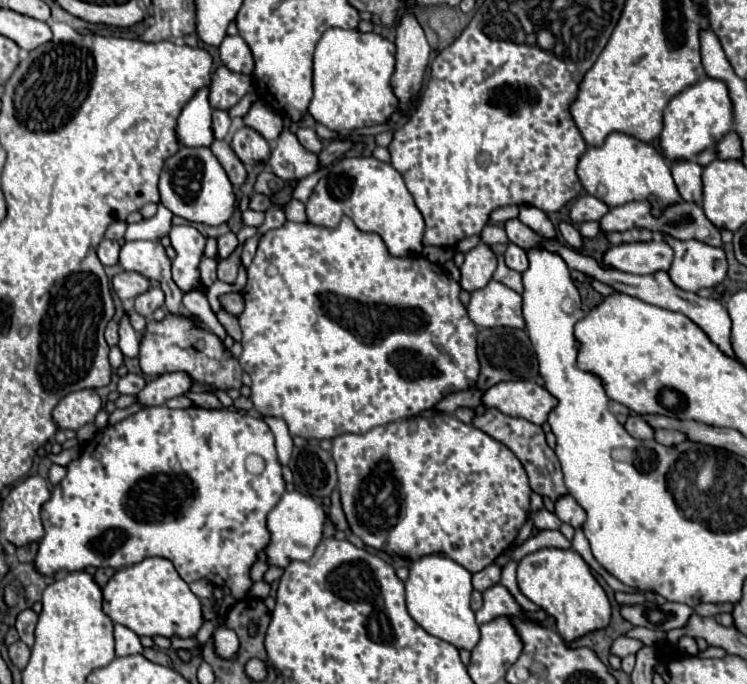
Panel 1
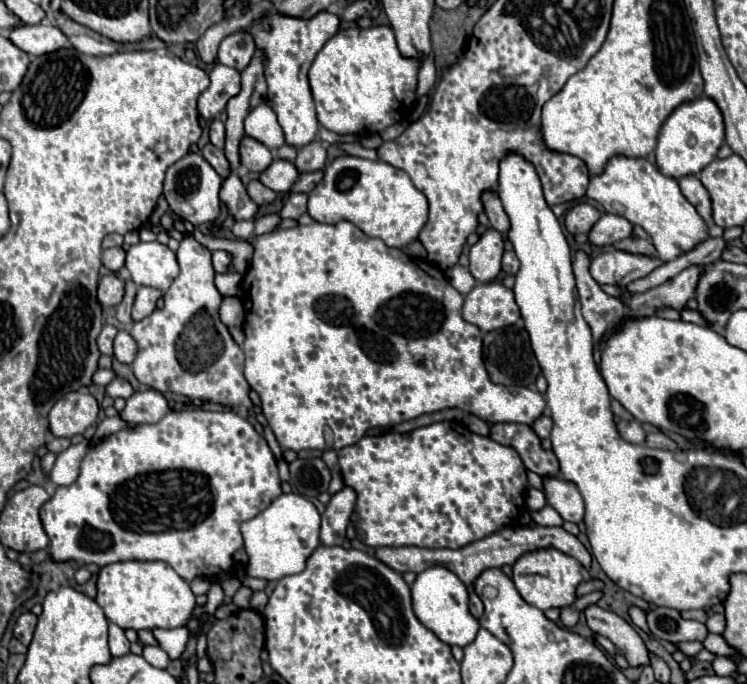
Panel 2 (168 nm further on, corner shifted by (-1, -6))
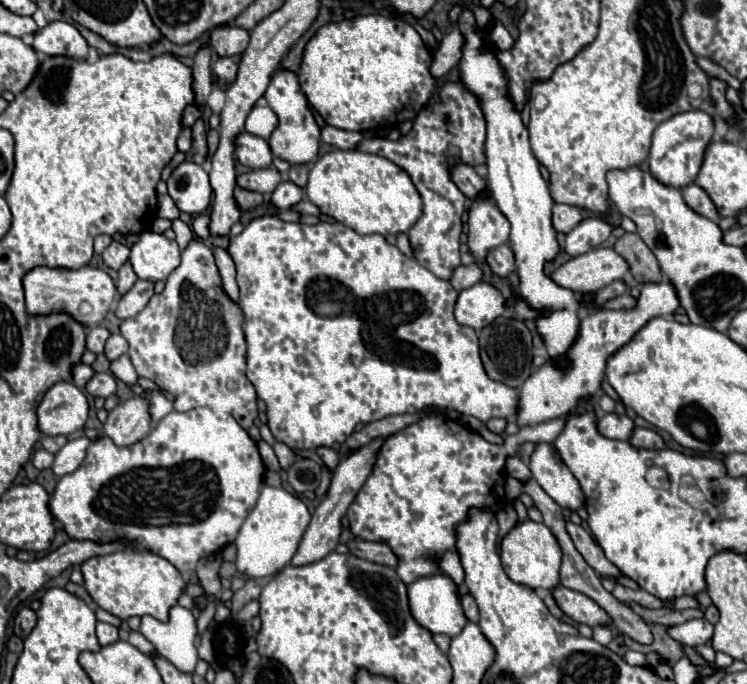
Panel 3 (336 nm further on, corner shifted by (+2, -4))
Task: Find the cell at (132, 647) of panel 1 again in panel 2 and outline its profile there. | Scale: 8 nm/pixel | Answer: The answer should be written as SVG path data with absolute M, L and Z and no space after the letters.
M109 625L109 649L111 649L111 655L113 657L123 657L127 655L131 649L131 643L129 639L125 637L125 631L117 625Z

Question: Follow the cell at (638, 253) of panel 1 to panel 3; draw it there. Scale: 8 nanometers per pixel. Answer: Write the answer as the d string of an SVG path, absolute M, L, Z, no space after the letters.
M598 247L568 259L550 279L574 293L592 293L628 273L628 263L610 247Z

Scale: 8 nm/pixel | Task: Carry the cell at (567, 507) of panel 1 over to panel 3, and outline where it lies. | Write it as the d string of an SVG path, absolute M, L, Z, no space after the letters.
M538 443L530 457L530 471L538 485L564 509L576 511L584 505L580 483L560 459L552 443Z

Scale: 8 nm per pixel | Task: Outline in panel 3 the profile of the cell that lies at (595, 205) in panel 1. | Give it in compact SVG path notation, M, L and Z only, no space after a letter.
M556 203L552 209L552 225L556 231L560 233L568 233L572 231L578 223L582 221L582 211L574 205L564 205L564 203Z

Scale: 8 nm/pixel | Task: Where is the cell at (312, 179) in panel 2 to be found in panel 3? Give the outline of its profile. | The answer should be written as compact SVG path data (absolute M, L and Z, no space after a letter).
M286 181L286 183L280 183L274 191L272 191L272 205L286 211L290 207L294 207L296 203L300 203L304 199L302 195L302 189L298 185L294 185L292 181Z

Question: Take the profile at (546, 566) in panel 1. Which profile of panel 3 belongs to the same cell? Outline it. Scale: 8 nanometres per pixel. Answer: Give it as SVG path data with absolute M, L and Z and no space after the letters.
M518 521L502 539L500 543L500 557L506 575L522 585L528 585L532 589L544 587L544 589L554 589L558 585L558 571L560 571L560 561L562 561L562 551L552 535L552 531L544 523L536 521Z

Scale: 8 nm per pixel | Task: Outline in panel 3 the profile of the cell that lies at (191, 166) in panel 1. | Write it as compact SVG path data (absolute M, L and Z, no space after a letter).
M180 163L168 179L168 195L180 211L190 215L204 213L212 195L208 173L196 163Z

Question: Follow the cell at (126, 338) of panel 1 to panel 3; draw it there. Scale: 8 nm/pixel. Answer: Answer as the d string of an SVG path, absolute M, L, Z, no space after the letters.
M110 335L108 341L106 341L106 347L104 347L104 355L108 361L114 361L118 359L120 355L124 355L128 351L128 341L122 337L122 335Z

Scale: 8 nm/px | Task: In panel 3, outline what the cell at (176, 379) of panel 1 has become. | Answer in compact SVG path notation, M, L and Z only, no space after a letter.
M132 397L118 403L104 423L104 435L110 437L118 447L134 445L150 433L150 413L148 403L140 397Z

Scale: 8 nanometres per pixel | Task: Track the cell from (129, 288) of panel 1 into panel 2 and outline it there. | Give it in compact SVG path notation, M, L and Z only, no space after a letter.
M107 275L107 277L101 277L99 279L99 303L101 305L119 305L121 299L123 299L123 287L125 287L125 281L121 281L119 277L115 275Z

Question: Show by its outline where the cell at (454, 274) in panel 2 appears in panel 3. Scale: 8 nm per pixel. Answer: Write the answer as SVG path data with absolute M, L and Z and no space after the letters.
M470 263L470 265L460 265L454 271L450 283L456 291L462 291L462 289L468 289L468 287L476 285L480 279L482 279L482 267L478 263Z

